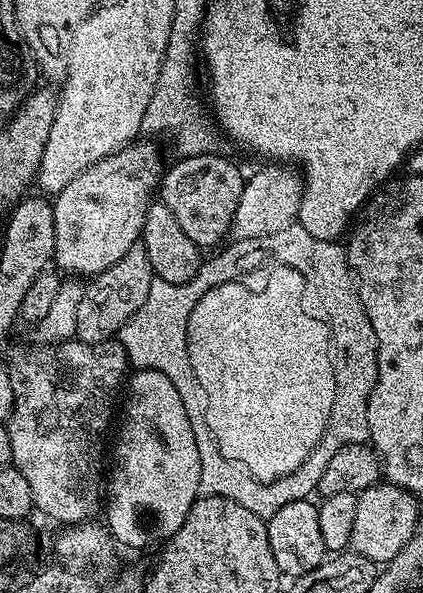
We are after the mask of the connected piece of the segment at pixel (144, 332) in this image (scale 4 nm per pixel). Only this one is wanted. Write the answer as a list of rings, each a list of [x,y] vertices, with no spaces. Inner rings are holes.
[[[295,222],[291,226],[279,230],[279,234],[271,234],[267,238],[233,240],[230,245],[230,248],[222,256],[215,257],[210,264],[209,261],[202,263],[201,271],[188,284],[163,282],[162,279],[155,278],[149,293],[147,293],[147,302],[143,302],[143,306],[139,306],[139,310],[135,310],[135,314],[131,319],[122,326],[119,340],[120,343],[128,346],[129,363],[134,369],[159,370],[161,374],[166,375],[174,383],[175,390],[178,391],[183,401],[183,406],[191,418],[191,430],[195,430],[195,446],[199,446],[199,466],[201,467],[199,470],[200,495],[218,496],[219,498],[227,498],[231,502],[239,502],[239,506],[243,506],[243,510],[251,510],[251,514],[268,518],[275,514],[275,510],[279,510],[279,506],[287,506],[287,502],[304,500],[312,497],[317,492],[319,478],[323,478],[323,470],[327,466],[327,462],[331,462],[331,457],[335,455],[335,450],[339,450],[348,444],[364,444],[369,440],[367,402],[371,398],[371,390],[375,390],[375,382],[377,381],[377,339],[375,338],[375,330],[371,330],[371,318],[367,318],[367,310],[363,310],[363,302],[357,293],[355,277],[349,266],[349,257],[346,249],[342,245],[340,248],[340,243],[337,240],[315,238],[303,230],[300,222]],[[270,262],[286,264],[295,270],[299,270],[299,274],[303,274],[306,285],[312,291],[313,288],[317,291],[317,294],[315,294],[316,299],[327,304],[328,312],[333,318],[333,324],[336,325],[336,339],[333,339],[333,356],[336,361],[337,376],[340,379],[340,388],[335,390],[335,402],[331,406],[329,421],[325,427],[324,434],[321,435],[321,442],[313,453],[291,474],[287,474],[278,480],[266,482],[252,476],[249,471],[237,463],[236,459],[230,458],[226,453],[221,452],[219,446],[213,441],[213,435],[207,426],[206,391],[199,385],[199,380],[195,378],[194,367],[191,366],[190,362],[188,340],[185,336],[191,310],[195,306],[195,302],[199,302],[199,298],[203,298],[203,294],[207,294],[207,290],[211,290],[228,280],[235,280],[238,276],[246,276],[248,272],[254,272],[256,268],[264,268]]]

